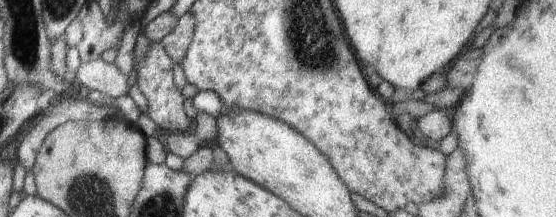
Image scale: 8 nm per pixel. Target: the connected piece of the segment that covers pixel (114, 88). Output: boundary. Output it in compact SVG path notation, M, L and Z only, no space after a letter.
M102 59L84 62L74 74L74 79L84 92L97 91L117 98L127 94L128 75L124 75L116 64L108 64Z

